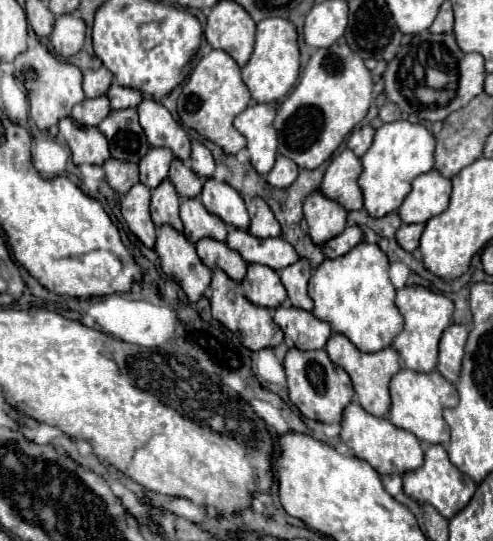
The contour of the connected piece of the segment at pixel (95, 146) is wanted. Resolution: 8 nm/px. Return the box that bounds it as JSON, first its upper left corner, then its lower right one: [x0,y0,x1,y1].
[58,117,108,165]

